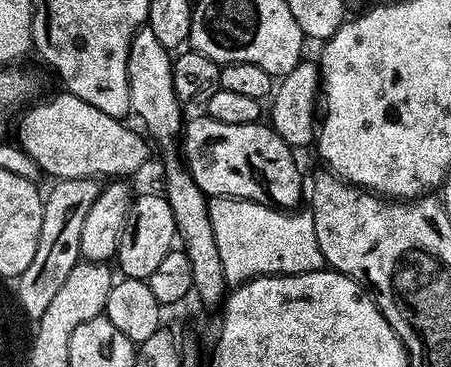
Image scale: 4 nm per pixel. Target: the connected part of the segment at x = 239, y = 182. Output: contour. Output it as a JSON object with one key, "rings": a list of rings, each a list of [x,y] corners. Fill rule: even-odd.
{"rings":[[[200,115],[186,122],[181,134],[181,156],[187,166],[189,175],[197,187],[212,197],[239,197],[242,201],[262,201],[275,206],[276,209],[294,210],[299,201],[299,196],[304,196],[305,181],[303,185],[303,173],[295,162],[296,150],[277,135],[267,123],[217,123],[217,119]]]}

